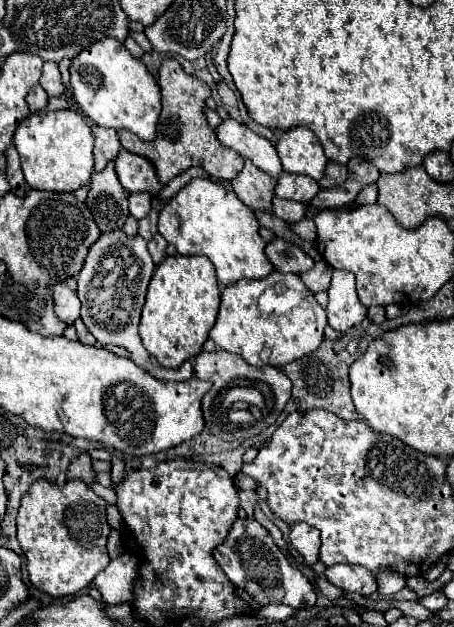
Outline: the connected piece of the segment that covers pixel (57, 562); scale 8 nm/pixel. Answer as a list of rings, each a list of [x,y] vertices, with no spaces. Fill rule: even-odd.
[[[36,480],[28,488],[28,494],[20,502],[16,524],[18,542],[28,560],[30,582],[38,590],[54,598],[72,596],[90,586],[96,574],[108,566],[106,542],[112,528],[106,520],[106,506],[106,500],[94,494],[84,480],[68,480],[64,486]]]

